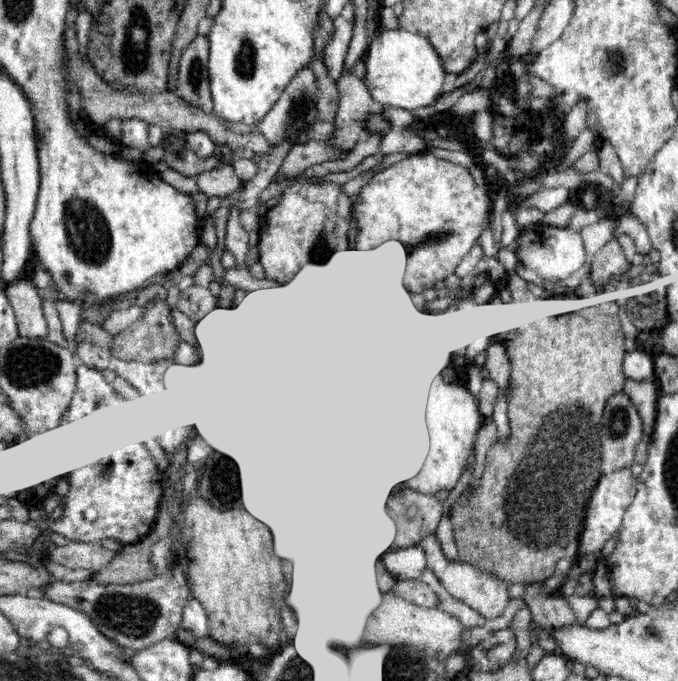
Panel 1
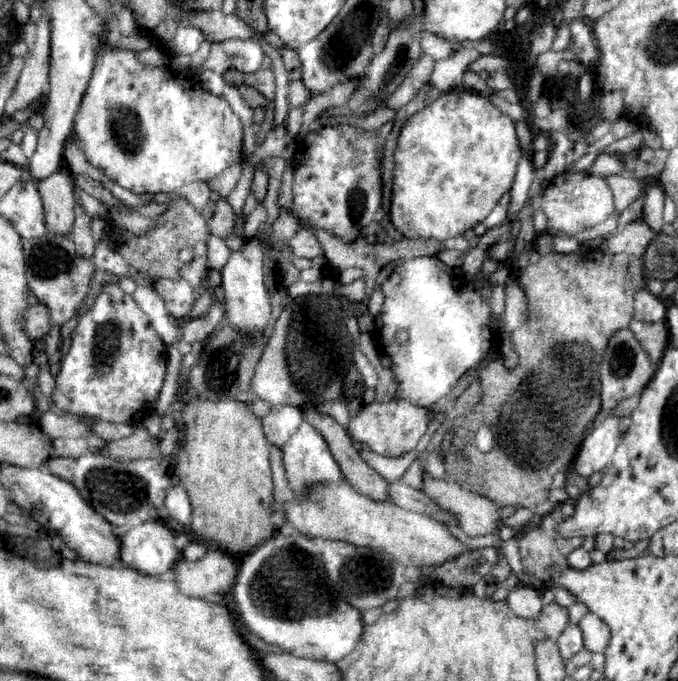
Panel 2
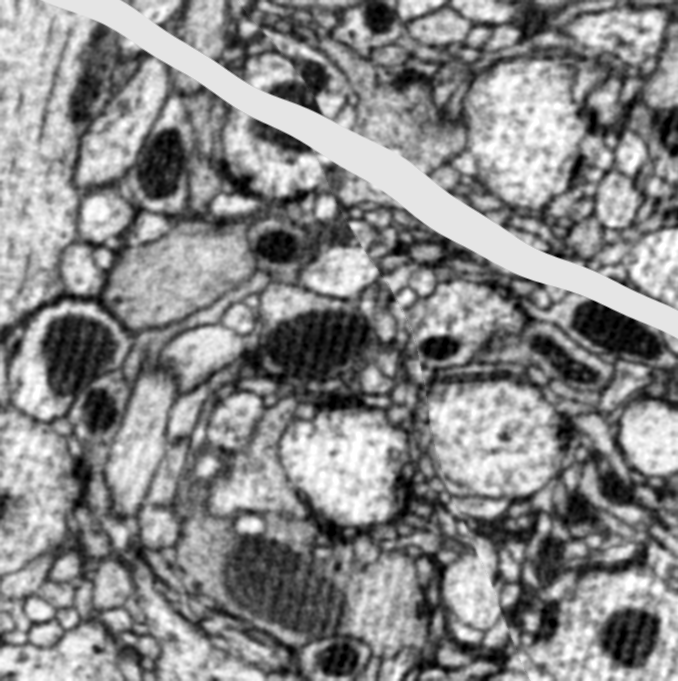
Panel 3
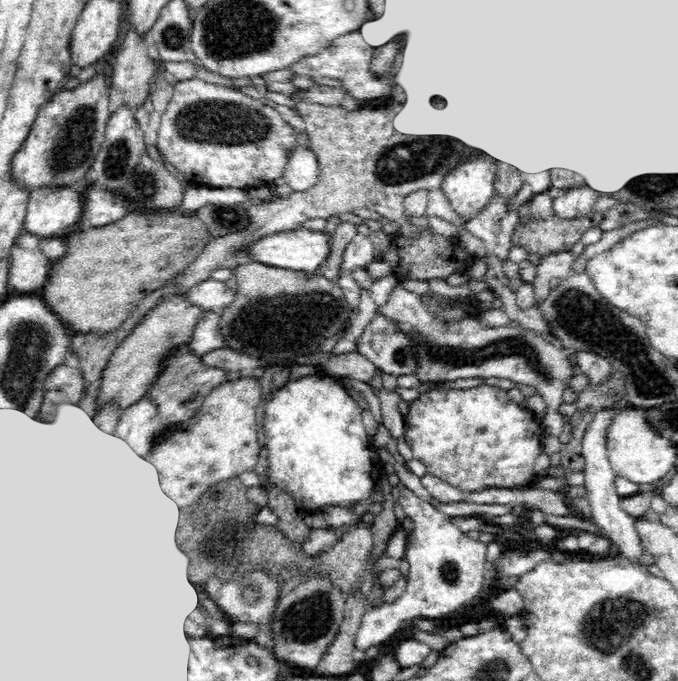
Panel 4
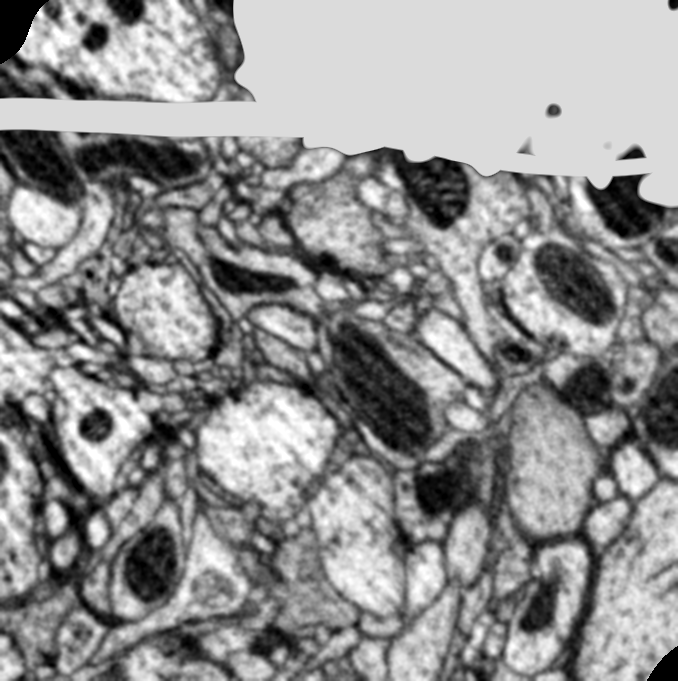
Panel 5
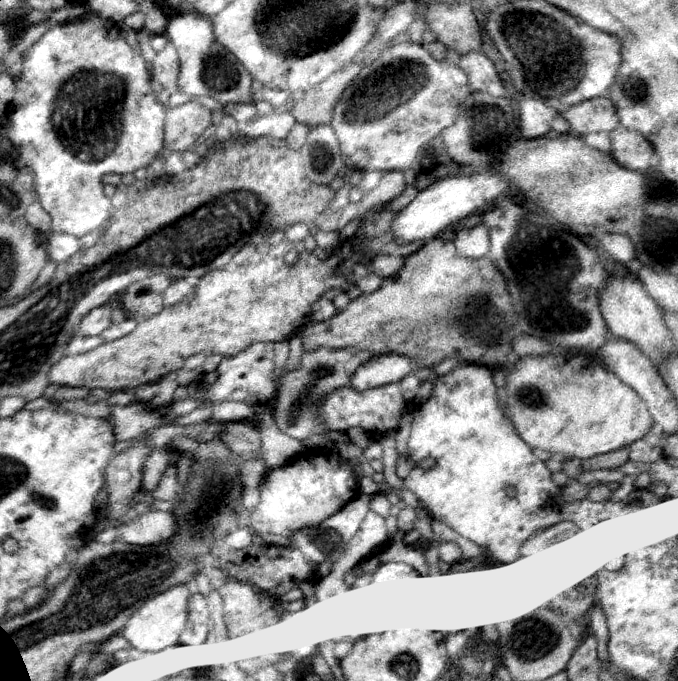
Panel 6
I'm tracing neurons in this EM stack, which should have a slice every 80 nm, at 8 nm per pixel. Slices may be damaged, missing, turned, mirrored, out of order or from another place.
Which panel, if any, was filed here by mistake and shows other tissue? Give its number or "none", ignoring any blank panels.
none

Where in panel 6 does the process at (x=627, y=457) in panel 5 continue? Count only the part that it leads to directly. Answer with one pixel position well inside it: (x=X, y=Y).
(x=598, y=116)

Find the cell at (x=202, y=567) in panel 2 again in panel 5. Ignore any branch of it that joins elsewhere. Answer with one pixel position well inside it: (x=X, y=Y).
(x=605, y=521)

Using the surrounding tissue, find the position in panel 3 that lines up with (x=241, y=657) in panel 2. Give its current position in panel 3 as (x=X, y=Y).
(x=4, y=306)

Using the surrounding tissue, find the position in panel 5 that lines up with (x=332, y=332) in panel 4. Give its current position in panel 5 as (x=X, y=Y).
(x=335, y=354)

